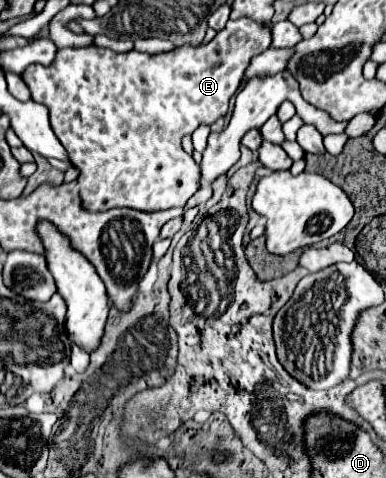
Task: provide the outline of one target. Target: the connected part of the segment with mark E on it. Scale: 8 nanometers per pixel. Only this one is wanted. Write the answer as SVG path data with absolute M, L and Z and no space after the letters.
M239 18L237 22L229 20L227 26L223 30L217 32L217 36L211 42L203 42L199 46L177 46L169 52L161 52L161 54L147 54L147 52L123 52L117 54L113 50L107 48L99 48L99 46L85 46L85 48L63 48L57 50L57 60L51 62L49 66L41 66L41 64L33 64L27 66L27 70L21 74L23 82L29 86L31 90L31 98L39 104L45 104L49 108L49 116L51 116L51 126L59 138L59 142L65 146L65 150L69 152L69 160L71 164L79 170L79 188L81 188L81 200L83 206L87 210L109 210L115 206L127 206L127 208L135 208L135 210L145 210L145 212L155 212L155 210L167 210L173 206L185 206L185 202L191 198L191 194L197 192L197 178L199 178L199 164L193 162L193 158L189 154L185 154L185 150L181 148L181 140L183 136L191 134L197 126L201 124L213 124L217 118L225 116L229 110L229 100L231 96L239 90L241 84L241 76L245 72L245 68L249 66L251 58L261 54L263 50L267 50L271 46L271 30L259 26L257 22L249 20L249 18Z

